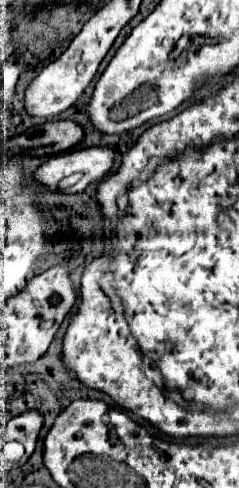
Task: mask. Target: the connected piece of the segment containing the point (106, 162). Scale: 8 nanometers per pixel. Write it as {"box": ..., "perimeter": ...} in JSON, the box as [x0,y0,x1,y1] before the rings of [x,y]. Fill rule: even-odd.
{"box":[34,145,116,193],"perimeter":[[[96,145],[96,147],[82,147],[76,151],[68,151],[56,157],[50,157],[46,163],[38,167],[34,177],[46,185],[46,187],[58,187],[58,183],[72,175],[72,173],[82,173],[80,181],[66,189],[66,193],[80,193],[84,191],[90,183],[102,181],[108,171],[112,169],[116,159],[116,149],[110,145]]]}

